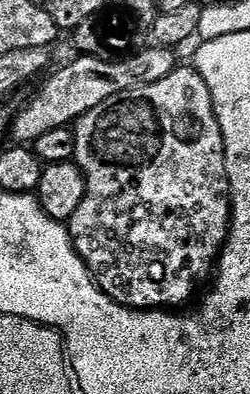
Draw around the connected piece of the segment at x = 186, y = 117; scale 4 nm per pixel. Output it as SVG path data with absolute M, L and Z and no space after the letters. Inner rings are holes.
M181 65L170 76L166 76L166 80L158 80L158 84L146 84L133 90L118 92L118 96L110 96L110 100L102 100L98 108L90 108L86 116L82 116L74 123L74 129L76 131L74 161L82 176L86 176L86 196L78 212L74 212L74 216L66 225L78 256L86 264L94 281L100 285L100 291L118 304L128 306L132 310L180 308L183 302L191 300L192 293L199 288L200 282L207 283L213 277L214 267L220 261L220 253L224 251L224 241L228 239L228 230L232 227L232 193L226 172L224 137L216 119L210 88L206 88L206 80L202 80L202 76L196 73L191 65Z

